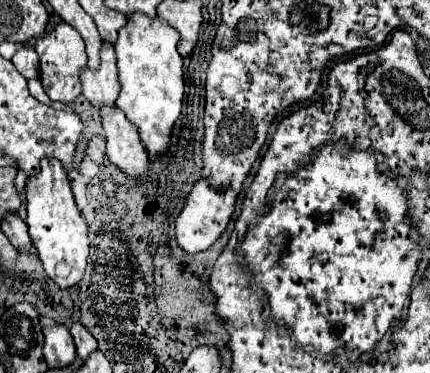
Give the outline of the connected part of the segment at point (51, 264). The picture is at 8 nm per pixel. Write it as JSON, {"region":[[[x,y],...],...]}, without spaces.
{"region":[[[44,161],[40,175],[30,177],[26,183],[26,225],[30,229],[30,239],[40,253],[40,261],[48,277],[62,289],[78,285],[84,277],[90,245],[86,235],[86,223],[74,203],[70,181],[60,165],[60,161]]]}

